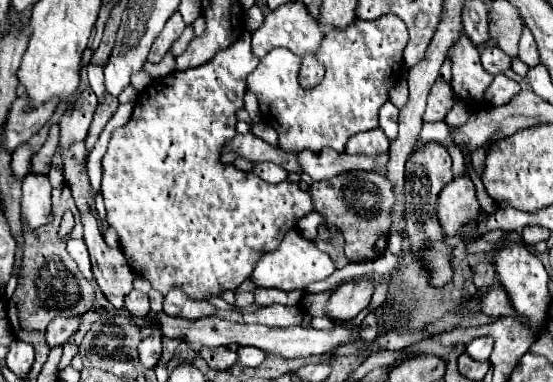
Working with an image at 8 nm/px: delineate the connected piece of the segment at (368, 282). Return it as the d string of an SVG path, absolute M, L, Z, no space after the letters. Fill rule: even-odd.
M371 278L343 282L327 302L327 318L331 318L333 322L345 322L355 318L363 308L367 308L373 292L375 284Z

